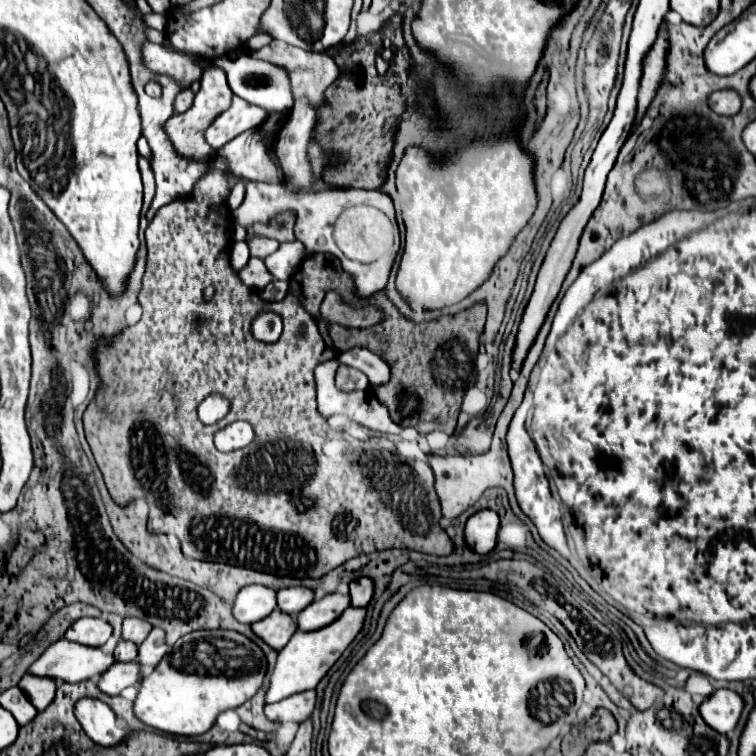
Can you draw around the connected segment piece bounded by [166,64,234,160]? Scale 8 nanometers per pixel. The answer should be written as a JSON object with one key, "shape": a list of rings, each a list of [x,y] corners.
{"shape":[[[208,66],[206,70],[204,70],[204,76],[202,76],[202,80],[200,80],[200,90],[198,90],[198,94],[196,94],[196,98],[194,98],[194,106],[188,110],[188,112],[184,112],[184,114],[178,114],[178,116],[174,116],[168,124],[166,124],[166,132],[168,132],[168,136],[172,138],[172,142],[174,142],[174,146],[178,148],[178,152],[180,154],[184,154],[184,156],[196,156],[196,158],[202,158],[202,160],[206,160],[208,156],[212,156],[214,154],[214,150],[210,148],[210,144],[206,142],[206,138],[204,138],[204,132],[206,132],[206,128],[222,114],[222,112],[226,112],[228,110],[228,106],[232,104],[232,90],[230,90],[230,86],[228,86],[228,82],[226,82],[226,76],[224,76],[224,70],[220,70],[218,66]]]}

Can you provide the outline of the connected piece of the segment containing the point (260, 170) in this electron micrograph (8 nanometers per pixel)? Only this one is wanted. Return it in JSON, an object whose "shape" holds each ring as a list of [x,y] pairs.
{"shape":[[[250,130],[224,144],[218,154],[226,158],[230,172],[238,178],[256,182],[280,182],[284,180],[282,168],[274,152],[264,144],[264,134]]]}

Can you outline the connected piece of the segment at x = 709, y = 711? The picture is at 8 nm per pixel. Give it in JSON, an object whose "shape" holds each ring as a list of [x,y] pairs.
{"shape":[[[718,688],[700,704],[700,716],[716,732],[728,734],[738,724],[742,708],[744,702],[736,692],[728,688]]]}

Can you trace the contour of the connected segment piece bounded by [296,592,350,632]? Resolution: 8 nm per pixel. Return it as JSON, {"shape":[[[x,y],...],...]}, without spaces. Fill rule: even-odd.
{"shape":[[[332,592],[316,602],[312,602],[310,606],[306,606],[296,622],[300,630],[316,630],[316,628],[324,628],[328,624],[332,624],[346,608],[350,606],[350,596],[348,594],[338,594]]]}

